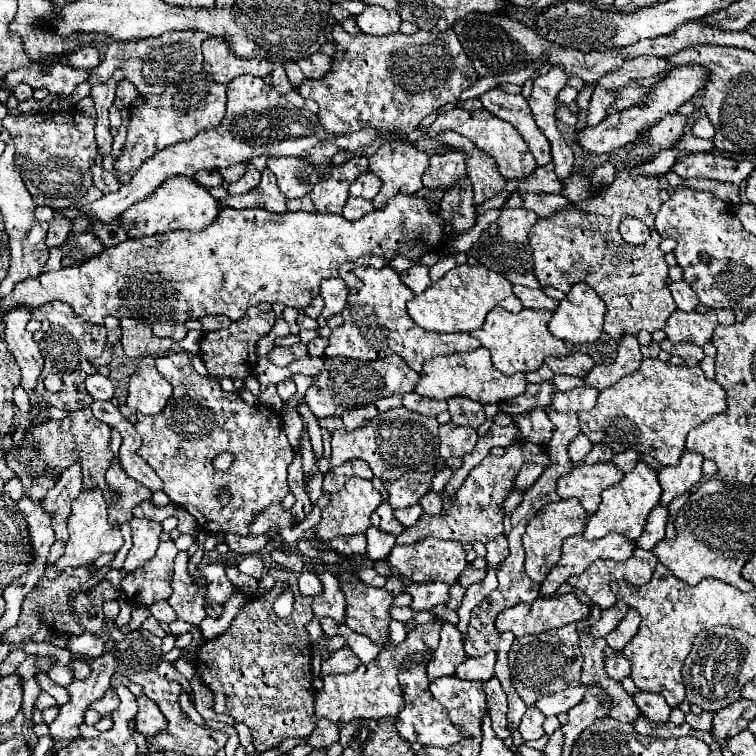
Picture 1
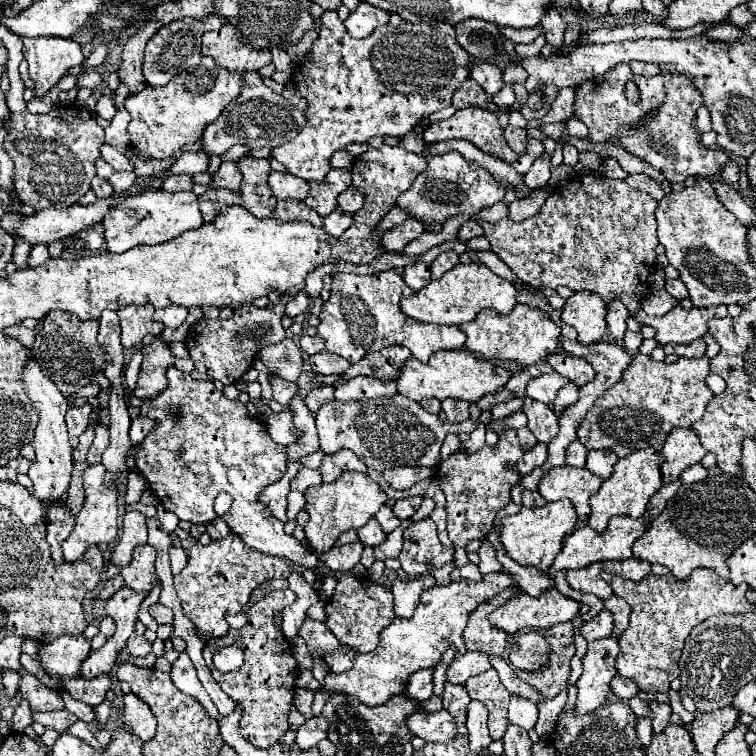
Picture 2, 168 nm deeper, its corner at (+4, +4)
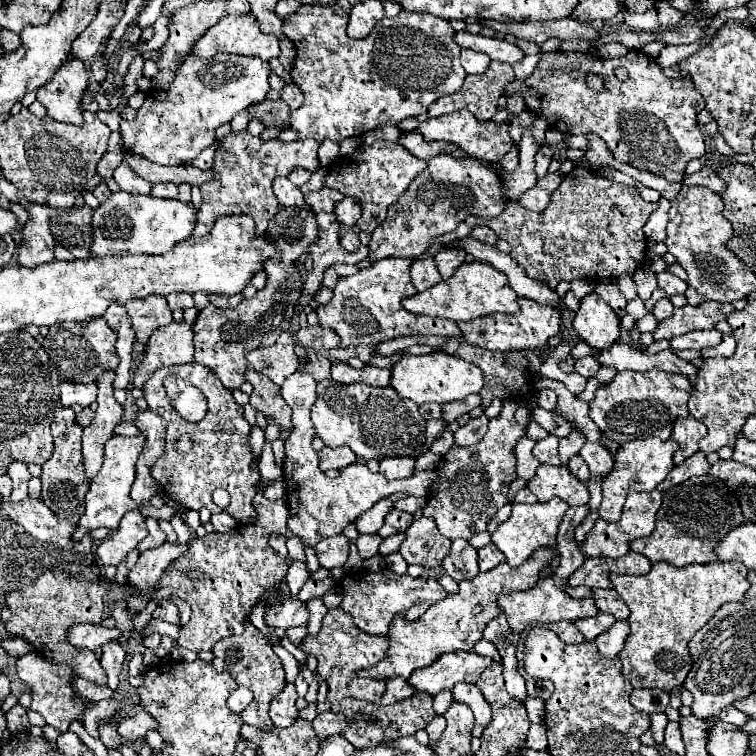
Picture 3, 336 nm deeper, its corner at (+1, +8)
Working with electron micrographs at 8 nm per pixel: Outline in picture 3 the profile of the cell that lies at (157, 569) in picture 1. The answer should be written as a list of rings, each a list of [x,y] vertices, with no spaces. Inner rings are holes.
[[[147,516],[145,518],[145,526],[147,526],[147,538],[143,540],[143,542],[139,542],[139,552],[145,552],[145,550],[151,550],[151,548],[157,548],[157,546],[161,546],[163,542],[165,542],[165,532],[159,528],[159,524],[157,524],[157,520],[155,518],[151,518],[151,516]]]

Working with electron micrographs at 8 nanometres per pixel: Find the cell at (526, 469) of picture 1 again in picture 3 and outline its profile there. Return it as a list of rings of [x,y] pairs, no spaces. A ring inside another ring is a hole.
[[[549,434],[543,440],[535,442],[533,448],[533,456],[543,462],[543,464],[551,464],[551,466],[559,466],[559,454],[557,454],[557,438],[553,434]]]

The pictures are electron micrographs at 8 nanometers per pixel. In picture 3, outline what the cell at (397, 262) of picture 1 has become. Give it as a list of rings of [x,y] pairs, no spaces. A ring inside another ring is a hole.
[[[575,166],[551,194],[551,202],[543,212],[531,212],[517,202],[507,202],[505,212],[497,218],[467,216],[455,232],[435,238],[435,246],[451,244],[469,236],[475,226],[489,226],[499,238],[511,244],[511,256],[525,274],[547,282],[551,290],[561,280],[615,280],[621,274],[633,274],[645,266],[647,244],[643,226],[657,204],[645,202],[633,186],[617,184],[603,178],[595,170]]]

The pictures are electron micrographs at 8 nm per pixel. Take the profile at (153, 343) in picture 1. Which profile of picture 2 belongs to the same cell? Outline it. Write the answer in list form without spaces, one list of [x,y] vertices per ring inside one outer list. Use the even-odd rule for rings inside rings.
[[[124,306],[118,310],[124,348],[138,348],[146,336],[158,336],[164,330],[162,324],[152,320],[152,314],[152,306]]]

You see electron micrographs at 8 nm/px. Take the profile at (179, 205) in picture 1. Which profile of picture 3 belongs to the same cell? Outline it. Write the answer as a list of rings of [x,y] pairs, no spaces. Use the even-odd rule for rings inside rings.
[[[117,192],[111,194],[111,198],[93,212],[93,220],[91,220],[93,242],[89,246],[89,252],[91,256],[167,254],[175,244],[191,236],[195,228],[195,220],[197,220],[197,210],[193,208],[193,204]]]

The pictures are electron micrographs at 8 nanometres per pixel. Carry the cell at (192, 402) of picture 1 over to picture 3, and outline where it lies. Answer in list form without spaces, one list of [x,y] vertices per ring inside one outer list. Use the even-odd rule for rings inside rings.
[[[191,362],[171,368],[159,368],[143,386],[145,400],[153,412],[163,416],[167,420],[167,436],[165,436],[165,454],[157,458],[157,462],[151,466],[151,476],[163,486],[165,494],[169,494],[179,504],[201,510],[209,508],[211,512],[221,512],[219,506],[211,500],[211,494],[215,488],[225,488],[231,494],[231,504],[225,508],[229,516],[233,516],[237,522],[257,520],[257,512],[253,508],[253,496],[257,494],[253,484],[259,480],[259,468],[253,462],[253,454],[249,450],[249,422],[243,416],[243,408],[233,400],[233,394],[215,378],[215,374],[205,368],[203,364]],[[165,372],[175,372],[177,376],[189,380],[193,386],[197,386],[209,402],[209,412],[199,422],[187,422],[183,420],[175,410],[165,408]],[[181,434],[189,434],[191,438],[191,454],[175,454],[175,442]]]

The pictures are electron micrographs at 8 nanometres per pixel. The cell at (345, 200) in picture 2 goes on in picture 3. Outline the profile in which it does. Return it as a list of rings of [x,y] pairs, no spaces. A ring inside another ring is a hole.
[[[343,198],[337,206],[335,206],[335,212],[333,212],[339,220],[339,224],[347,226],[347,228],[353,228],[355,222],[359,220],[361,216],[361,206],[359,206],[359,200],[355,198]]]

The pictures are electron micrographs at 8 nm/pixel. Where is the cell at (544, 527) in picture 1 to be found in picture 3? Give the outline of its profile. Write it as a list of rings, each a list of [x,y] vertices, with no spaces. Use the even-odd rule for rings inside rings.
[[[553,498],[545,504],[515,504],[511,518],[503,522],[495,532],[493,532],[493,542],[497,548],[505,554],[509,566],[521,566],[539,546],[555,546],[555,536],[557,528],[567,512],[567,504],[559,498]]]

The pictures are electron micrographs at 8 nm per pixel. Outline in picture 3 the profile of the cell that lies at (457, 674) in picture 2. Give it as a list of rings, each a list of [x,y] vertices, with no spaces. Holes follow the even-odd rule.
[[[475,652],[443,654],[431,666],[415,670],[407,682],[415,692],[435,696],[441,690],[451,690],[459,682],[475,682],[489,664],[491,658],[483,658]]]

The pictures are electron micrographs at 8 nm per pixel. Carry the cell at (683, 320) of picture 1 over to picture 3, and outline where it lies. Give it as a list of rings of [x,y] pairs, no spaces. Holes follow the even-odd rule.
[[[703,302],[699,306],[683,306],[683,308],[677,308],[673,312],[671,318],[659,322],[657,330],[653,332],[653,338],[655,340],[661,340],[661,338],[667,338],[671,340],[673,336],[679,336],[679,334],[687,334],[691,330],[709,330],[709,328],[715,328],[715,324],[723,318],[723,314],[719,312],[719,302]]]

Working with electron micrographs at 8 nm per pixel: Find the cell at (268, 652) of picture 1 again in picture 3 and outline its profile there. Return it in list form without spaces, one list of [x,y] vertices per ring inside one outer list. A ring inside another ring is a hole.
[[[247,622],[245,626],[245,632],[241,636],[231,636],[231,638],[223,638],[219,640],[215,646],[213,646],[213,654],[215,654],[215,662],[211,664],[215,670],[219,672],[229,672],[233,676],[233,680],[239,684],[239,686],[245,686],[249,688],[253,694],[255,694],[255,702],[245,708],[241,712],[243,716],[243,722],[245,724],[251,724],[251,726],[257,726],[257,728],[263,728],[263,730],[271,730],[273,728],[273,722],[269,718],[269,704],[271,700],[283,690],[285,686],[285,672],[283,672],[283,666],[281,666],[281,660],[277,658],[277,654],[271,650],[271,644],[269,640],[251,624]],[[229,650],[237,650],[239,652],[239,660],[235,664],[227,664],[225,662],[225,654]]]

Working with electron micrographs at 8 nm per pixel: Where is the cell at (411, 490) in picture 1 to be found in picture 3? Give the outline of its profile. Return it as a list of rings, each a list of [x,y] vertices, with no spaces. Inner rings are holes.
[[[383,458],[379,464],[379,472],[387,480],[401,480],[413,474],[415,458]]]

